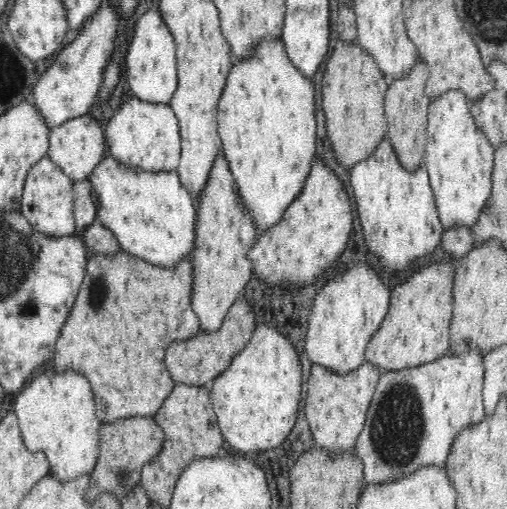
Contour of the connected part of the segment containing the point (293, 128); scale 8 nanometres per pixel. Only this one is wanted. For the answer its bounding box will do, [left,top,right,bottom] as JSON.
[217,36,316,233]

